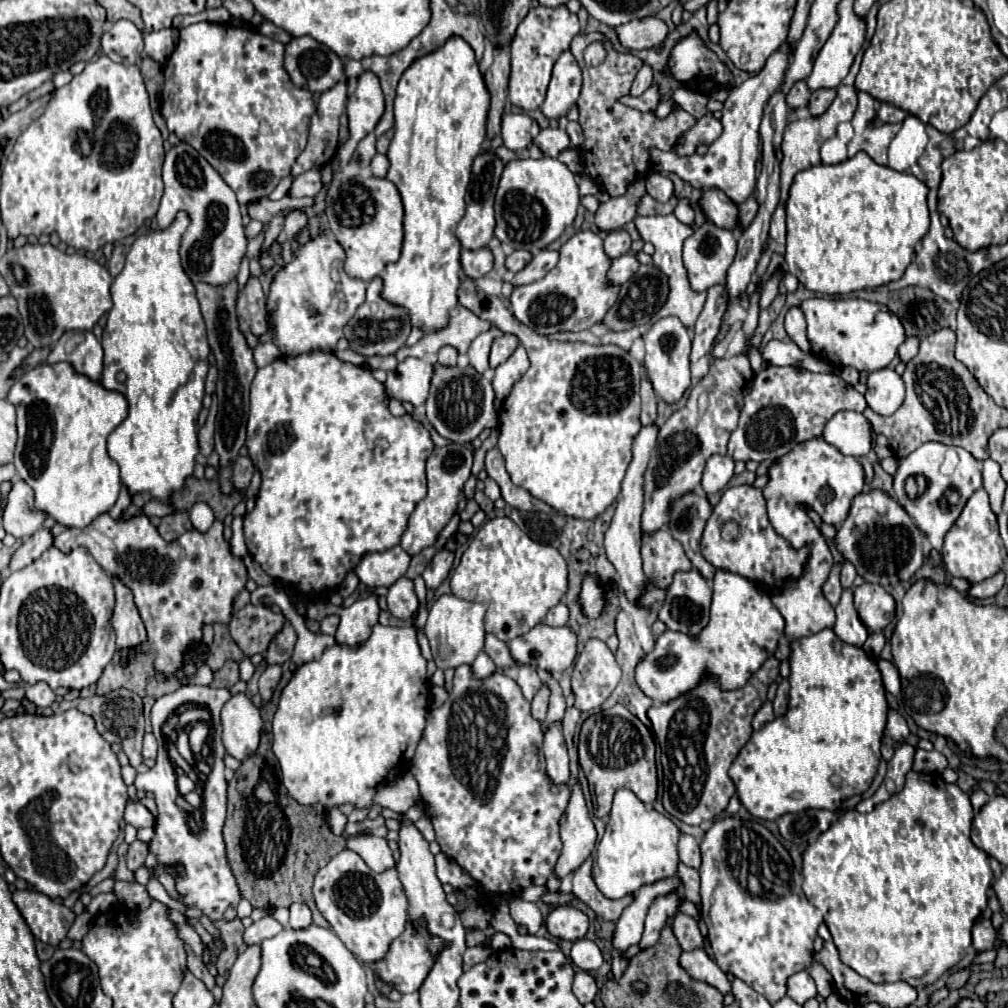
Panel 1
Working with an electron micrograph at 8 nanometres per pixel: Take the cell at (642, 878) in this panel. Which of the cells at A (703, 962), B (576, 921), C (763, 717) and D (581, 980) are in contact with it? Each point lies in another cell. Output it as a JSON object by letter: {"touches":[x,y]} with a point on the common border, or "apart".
{"A":"apart","B":"apart","C":"apart","D":"apart"}

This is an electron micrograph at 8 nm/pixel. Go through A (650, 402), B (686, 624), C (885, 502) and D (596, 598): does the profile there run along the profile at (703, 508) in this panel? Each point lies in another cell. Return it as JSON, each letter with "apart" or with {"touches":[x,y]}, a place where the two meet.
{"A":"apart","B":{"touches":[702,575]},"C":"apart","D":"apart"}

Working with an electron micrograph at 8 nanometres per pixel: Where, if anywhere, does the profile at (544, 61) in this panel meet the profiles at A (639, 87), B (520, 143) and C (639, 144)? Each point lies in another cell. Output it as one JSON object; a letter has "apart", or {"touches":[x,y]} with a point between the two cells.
{"A":"apart","B":{"touches":[520,111]},"C":{"touches":[572,40]}}

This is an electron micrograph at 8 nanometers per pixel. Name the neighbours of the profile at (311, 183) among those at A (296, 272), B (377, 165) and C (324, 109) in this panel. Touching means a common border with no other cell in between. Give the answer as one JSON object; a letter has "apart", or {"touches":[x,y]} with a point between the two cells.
{"A":"apart","B":"apart","C":{"touches":[305,172]}}

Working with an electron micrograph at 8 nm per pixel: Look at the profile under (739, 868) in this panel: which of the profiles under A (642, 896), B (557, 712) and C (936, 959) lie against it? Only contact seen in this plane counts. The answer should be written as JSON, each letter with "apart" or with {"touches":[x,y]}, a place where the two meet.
{"A":"apart","B":"apart","C":{"touches":[808,899]}}

